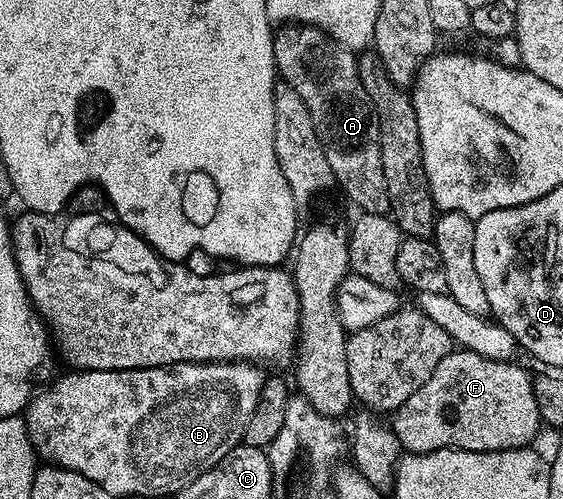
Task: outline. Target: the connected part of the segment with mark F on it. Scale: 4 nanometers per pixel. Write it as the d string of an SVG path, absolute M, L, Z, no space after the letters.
M468 348L448 352L435 366L431 378L403 402L391 416L391 427L406 453L434 452L444 448L462 448L468 452L502 452L508 448L527 448L543 428L539 402L535 400L533 376L517 362L495 361Z

